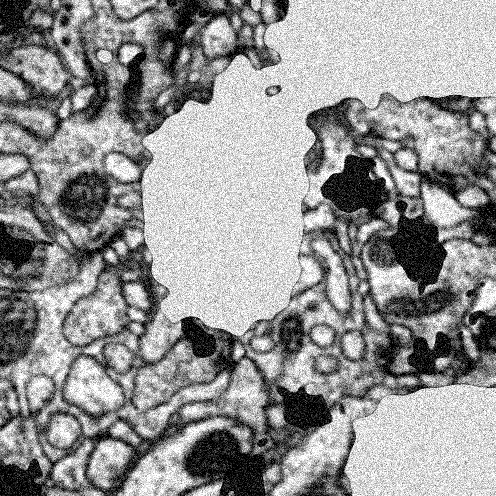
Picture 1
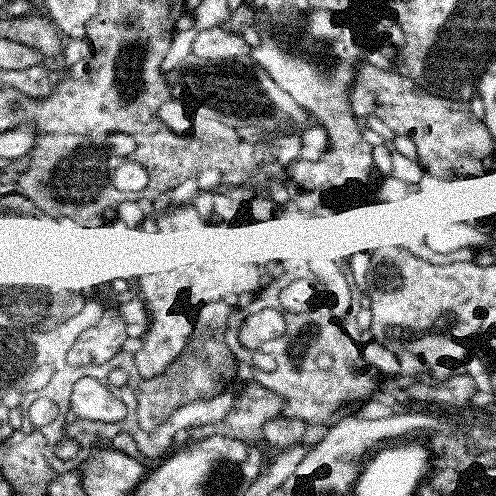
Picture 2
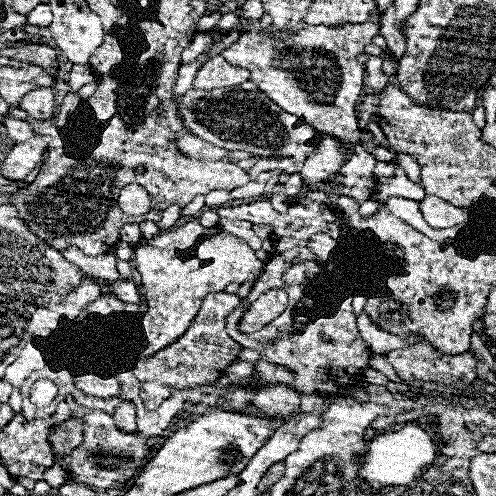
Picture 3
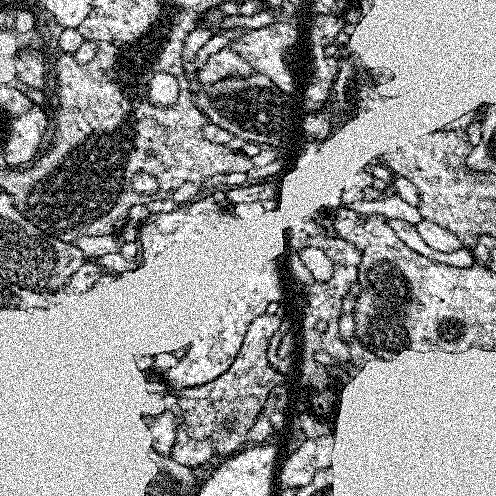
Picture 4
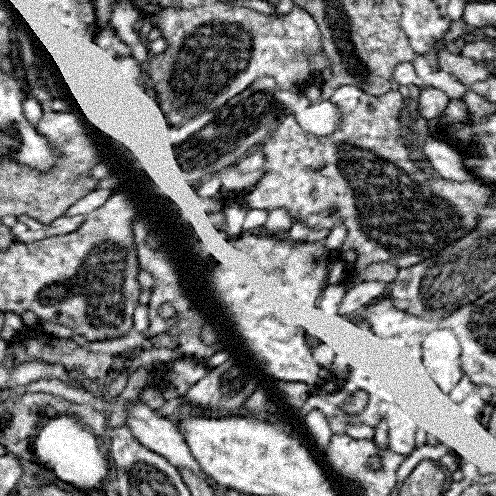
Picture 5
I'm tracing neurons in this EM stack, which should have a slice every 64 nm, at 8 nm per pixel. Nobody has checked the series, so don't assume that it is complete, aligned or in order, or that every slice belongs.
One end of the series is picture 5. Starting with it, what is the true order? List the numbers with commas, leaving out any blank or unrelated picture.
5, 4, 3, 2, 1

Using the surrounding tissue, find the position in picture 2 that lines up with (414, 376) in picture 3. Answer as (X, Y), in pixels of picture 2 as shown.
(416, 394)

